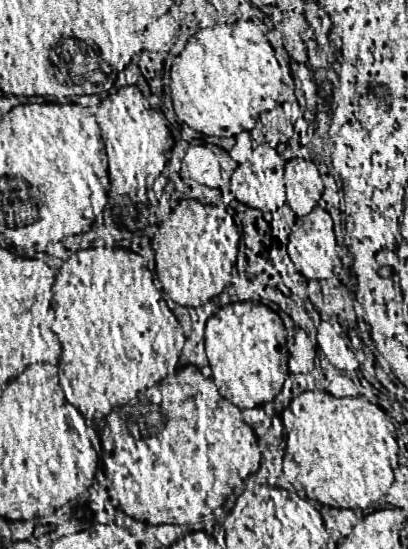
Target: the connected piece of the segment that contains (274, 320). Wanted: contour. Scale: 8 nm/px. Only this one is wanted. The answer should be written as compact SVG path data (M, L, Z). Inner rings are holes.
M234 302L208 318L206 356L222 396L240 410L256 408L272 400L290 376L284 324L278 314L258 302Z

